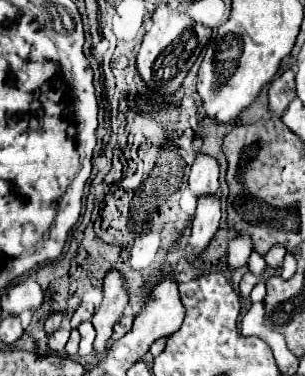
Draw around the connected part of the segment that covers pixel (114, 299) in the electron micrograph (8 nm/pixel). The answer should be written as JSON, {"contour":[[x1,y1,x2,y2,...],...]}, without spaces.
{"contour":[[111,268,103,280,103,302,95,308,95,314,91,318,97,332,95,338,97,356,107,352,109,346,107,342,111,338,113,324,121,318,125,306,127,306,127,292,123,290,123,278,115,268]]}

